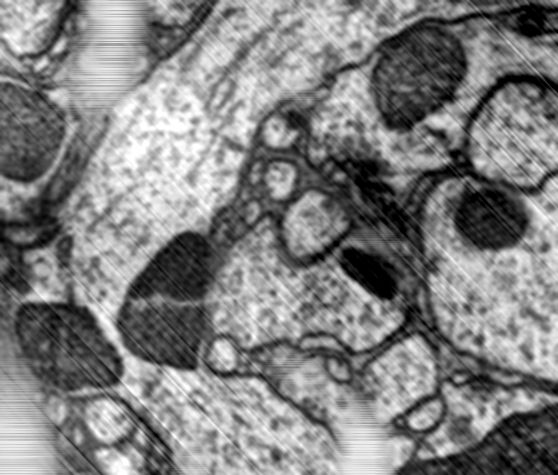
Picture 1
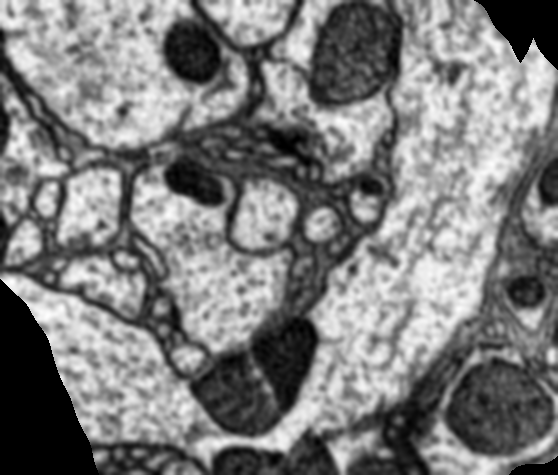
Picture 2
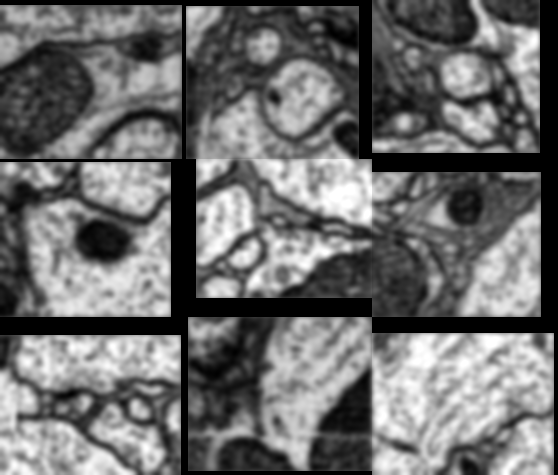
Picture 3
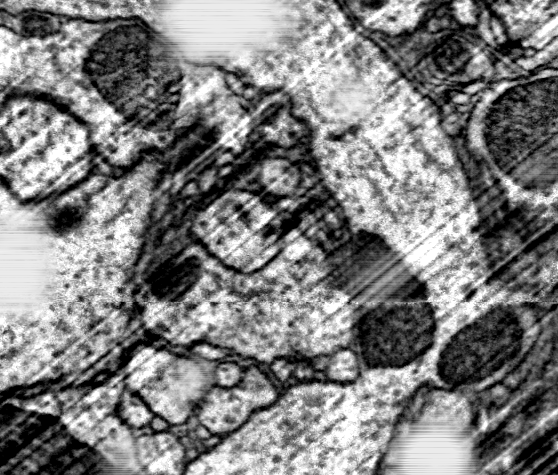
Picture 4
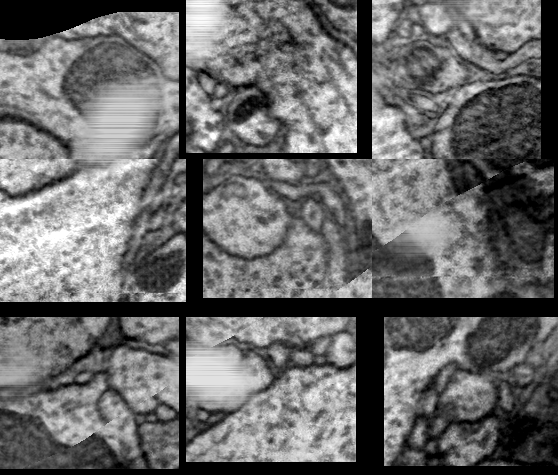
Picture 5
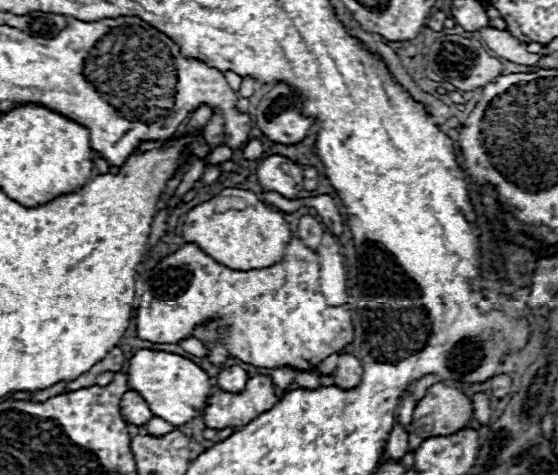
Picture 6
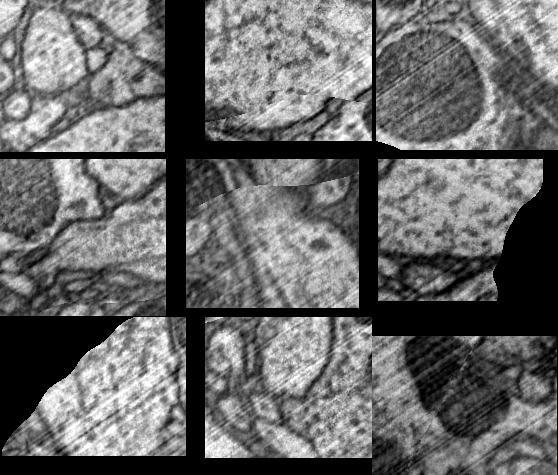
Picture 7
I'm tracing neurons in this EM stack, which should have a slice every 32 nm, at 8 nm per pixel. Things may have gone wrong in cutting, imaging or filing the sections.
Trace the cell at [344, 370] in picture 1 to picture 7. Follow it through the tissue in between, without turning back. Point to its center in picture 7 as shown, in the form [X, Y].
[17, 106]

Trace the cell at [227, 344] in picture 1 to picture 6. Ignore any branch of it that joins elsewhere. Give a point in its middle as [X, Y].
[348, 374]

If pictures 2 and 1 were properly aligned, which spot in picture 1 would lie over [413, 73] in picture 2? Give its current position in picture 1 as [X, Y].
[374, 30]

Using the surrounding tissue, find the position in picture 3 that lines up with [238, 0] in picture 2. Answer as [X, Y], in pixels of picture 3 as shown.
[128, 176]

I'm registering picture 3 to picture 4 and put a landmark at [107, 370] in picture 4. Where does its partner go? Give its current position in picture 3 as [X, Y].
[272, 212]

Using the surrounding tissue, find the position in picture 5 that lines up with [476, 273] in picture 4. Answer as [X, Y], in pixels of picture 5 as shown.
[484, 247]

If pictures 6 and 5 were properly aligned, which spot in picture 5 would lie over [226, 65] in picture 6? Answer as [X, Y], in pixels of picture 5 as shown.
[198, 65]

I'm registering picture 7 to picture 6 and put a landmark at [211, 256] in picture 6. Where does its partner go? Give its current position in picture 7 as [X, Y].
[331, 330]

